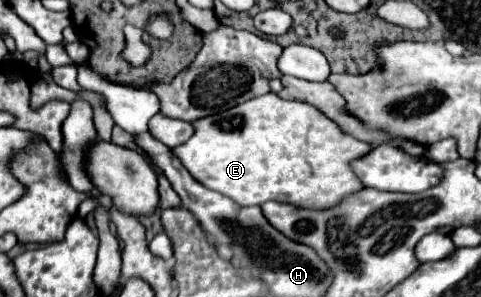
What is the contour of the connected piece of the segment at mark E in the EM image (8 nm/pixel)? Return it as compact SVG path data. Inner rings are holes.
M274 93L254 97L228 111L198 119L192 123L194 135L170 149L176 159L190 171L204 187L218 191L238 205L262 205L266 201L284 201L306 209L326 209L336 205L342 197L360 191L364 185L350 169L354 157L370 151L368 143L342 133L334 121L324 117L318 109L300 101L284 101Z

